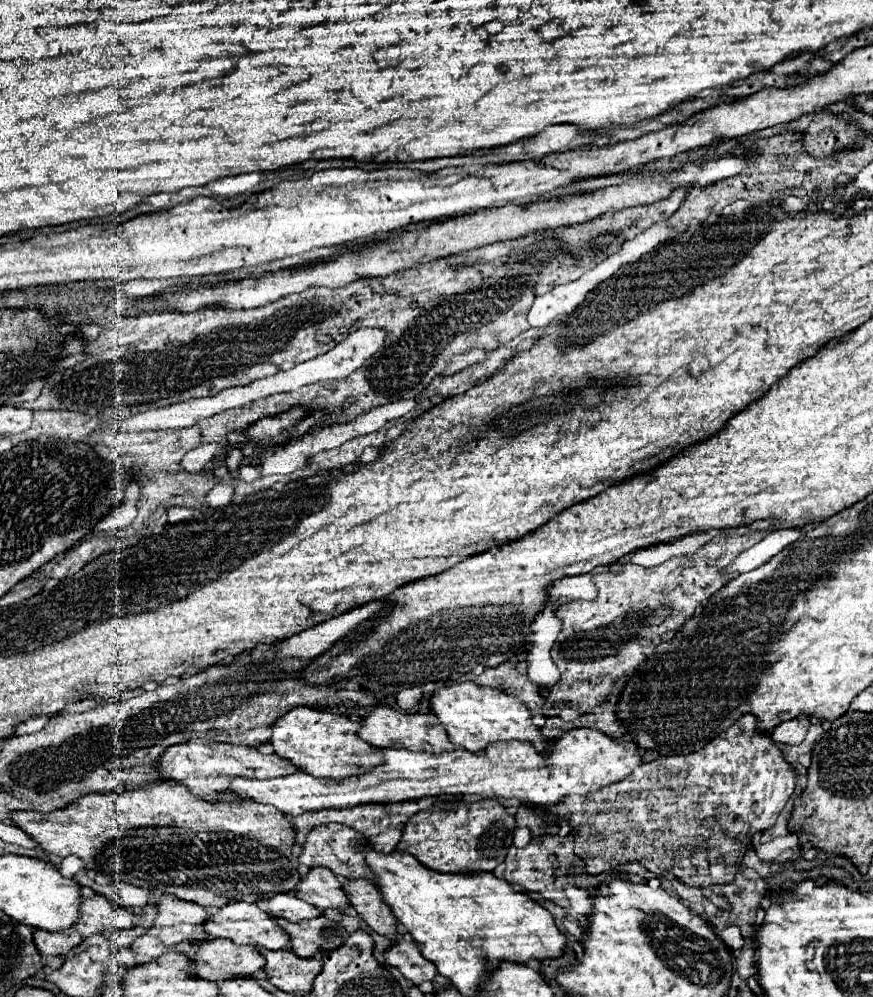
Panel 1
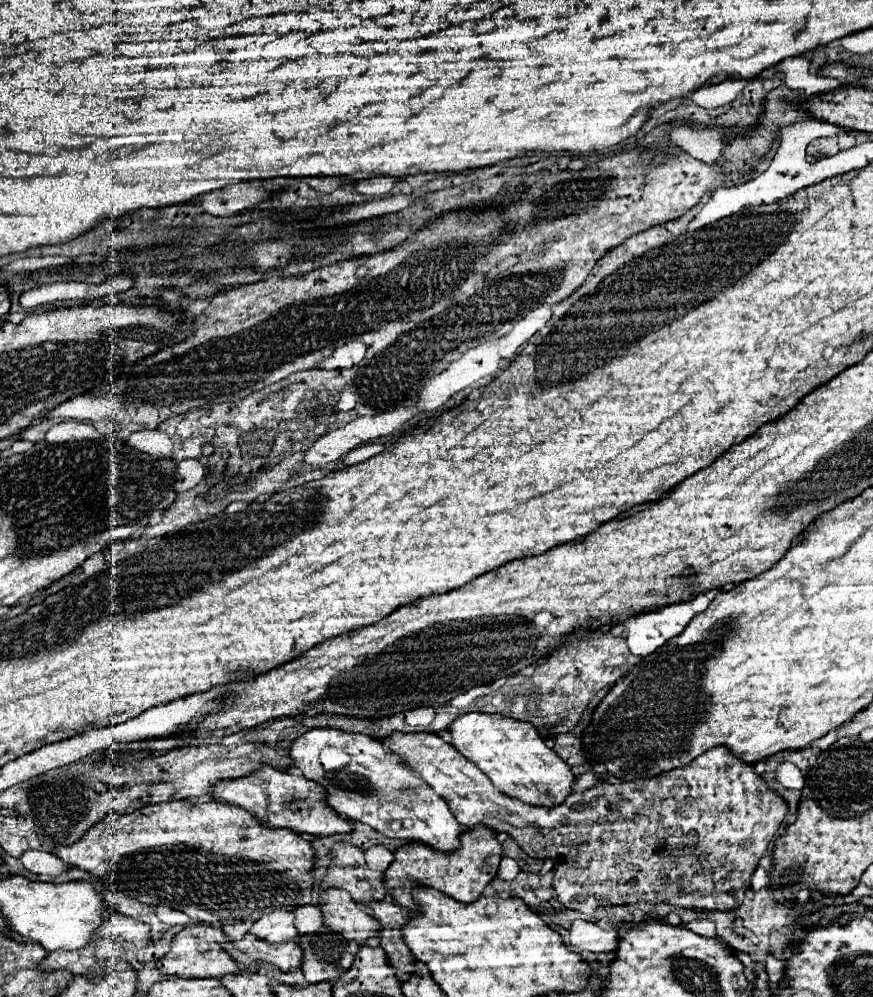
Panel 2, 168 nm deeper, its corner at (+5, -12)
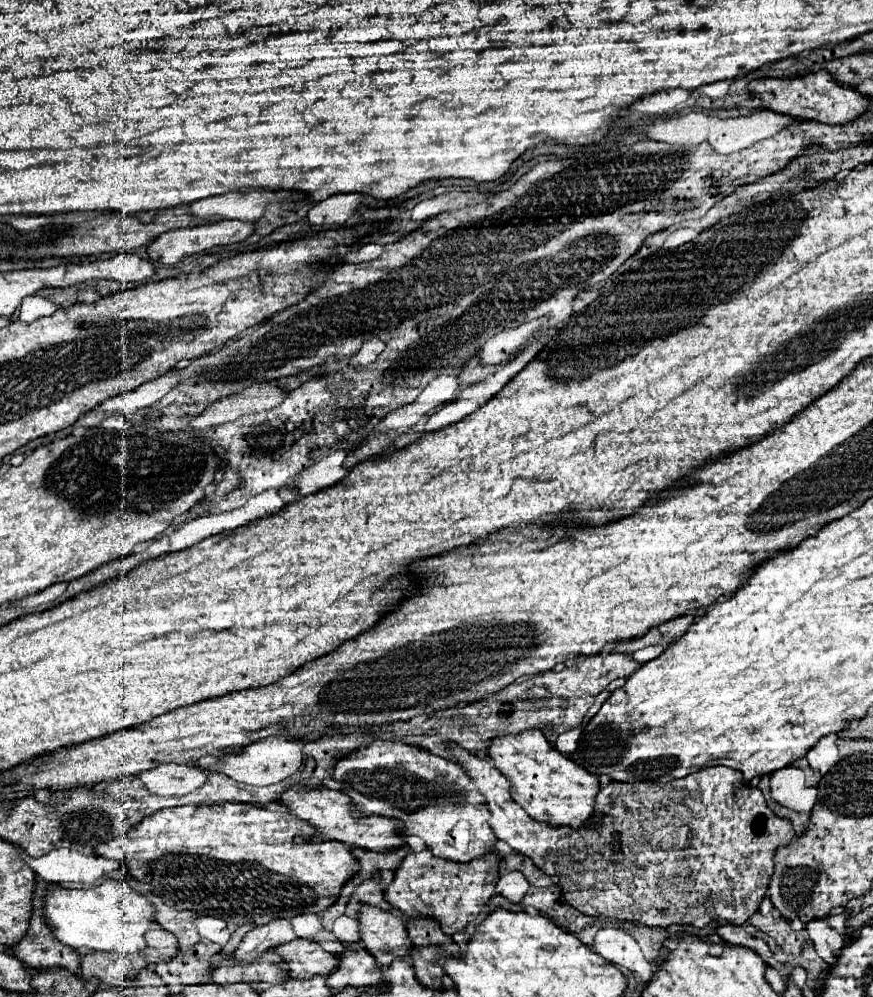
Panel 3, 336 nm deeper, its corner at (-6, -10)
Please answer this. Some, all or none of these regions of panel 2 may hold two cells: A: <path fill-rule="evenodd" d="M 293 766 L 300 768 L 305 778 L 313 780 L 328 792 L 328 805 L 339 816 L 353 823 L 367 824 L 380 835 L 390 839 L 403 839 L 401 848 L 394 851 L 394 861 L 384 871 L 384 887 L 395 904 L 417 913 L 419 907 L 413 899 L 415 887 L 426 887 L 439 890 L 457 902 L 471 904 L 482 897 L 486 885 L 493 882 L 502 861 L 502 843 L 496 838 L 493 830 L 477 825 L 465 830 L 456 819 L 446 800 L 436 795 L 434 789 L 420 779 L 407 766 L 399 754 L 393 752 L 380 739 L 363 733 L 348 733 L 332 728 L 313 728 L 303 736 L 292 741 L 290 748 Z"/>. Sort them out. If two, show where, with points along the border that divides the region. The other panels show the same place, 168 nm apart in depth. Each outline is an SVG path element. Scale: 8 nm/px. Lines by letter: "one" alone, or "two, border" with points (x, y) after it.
A: two, border (466, 830), (459, 837), (459, 846), (451, 851), (439, 851), (417, 841), (404, 842)

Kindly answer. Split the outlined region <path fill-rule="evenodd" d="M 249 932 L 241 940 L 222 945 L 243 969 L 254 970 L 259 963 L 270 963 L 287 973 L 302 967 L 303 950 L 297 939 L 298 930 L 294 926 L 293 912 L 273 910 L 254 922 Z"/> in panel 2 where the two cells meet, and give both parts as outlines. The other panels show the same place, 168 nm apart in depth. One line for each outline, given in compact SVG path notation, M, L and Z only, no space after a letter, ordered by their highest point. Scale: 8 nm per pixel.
M273 910L262 915L252 924L249 932L256 936L256 939L264 940L269 944L298 940L298 930L294 926L294 913L289 911Z
M247 933L241 940L229 941L222 946L243 969L254 970L259 963L270 963L287 973L300 969L303 964L303 950L298 940L269 944Z

